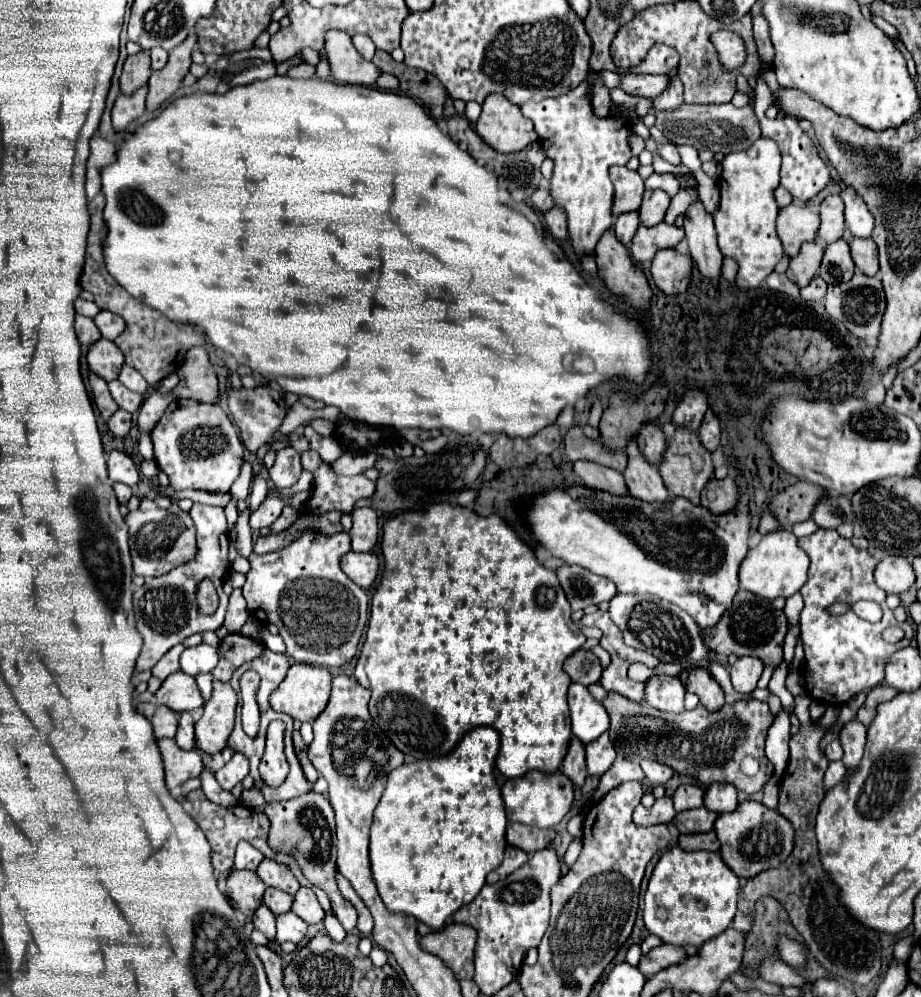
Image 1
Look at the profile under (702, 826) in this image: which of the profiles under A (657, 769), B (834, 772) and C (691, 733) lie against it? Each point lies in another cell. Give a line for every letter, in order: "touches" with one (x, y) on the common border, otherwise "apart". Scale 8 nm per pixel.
A: apart
B: apart
C: apart

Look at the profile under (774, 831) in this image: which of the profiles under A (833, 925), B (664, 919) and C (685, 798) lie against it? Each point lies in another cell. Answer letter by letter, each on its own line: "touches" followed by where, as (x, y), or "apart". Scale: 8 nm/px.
A: touches (793, 847)
B: touches (727, 865)
C: apart

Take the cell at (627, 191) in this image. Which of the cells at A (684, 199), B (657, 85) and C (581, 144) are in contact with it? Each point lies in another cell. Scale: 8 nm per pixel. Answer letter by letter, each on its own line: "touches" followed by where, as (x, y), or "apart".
A: apart
B: apart
C: touches (612, 184)

